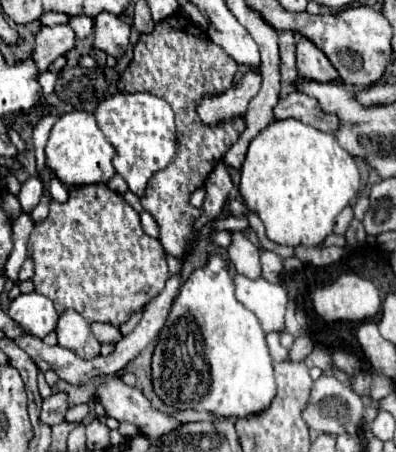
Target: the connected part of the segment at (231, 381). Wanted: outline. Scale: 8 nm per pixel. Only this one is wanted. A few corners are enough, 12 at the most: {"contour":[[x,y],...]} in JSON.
{"contour":[[221,254],[181,286],[153,384],[195,410],[271,404],[273,360]]}

